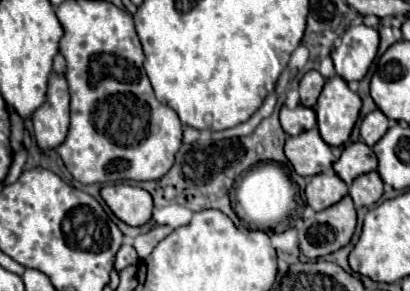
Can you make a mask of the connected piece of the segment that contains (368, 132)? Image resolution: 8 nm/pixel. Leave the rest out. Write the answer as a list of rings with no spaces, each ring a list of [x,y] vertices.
[[[374,110],[362,118],[360,136],[368,146],[374,146],[386,134],[386,130],[388,130],[388,118],[380,110]]]

